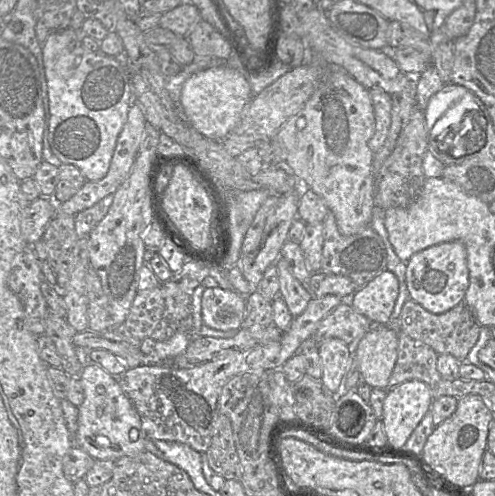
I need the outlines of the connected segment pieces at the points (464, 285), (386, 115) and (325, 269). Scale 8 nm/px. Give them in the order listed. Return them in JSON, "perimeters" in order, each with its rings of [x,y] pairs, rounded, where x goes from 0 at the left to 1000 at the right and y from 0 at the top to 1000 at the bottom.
{"perimeters":[[[[929,486],[871,496],[836,512],[820,530],[818,567],[828,605],[875,633],[893,633],[933,613],[947,579],[943,506]]],[[[745,179],[758,234],[758,264],[745,284],[747,300],[762,308],[776,292],[790,254],[792,196],[772,179]]],[[[667,425],[651,448],[655,490],[646,550],[703,558],[721,581],[729,581],[770,550],[784,546],[782,506],[774,482],[749,458],[739,456],[713,474],[693,474]]]]}

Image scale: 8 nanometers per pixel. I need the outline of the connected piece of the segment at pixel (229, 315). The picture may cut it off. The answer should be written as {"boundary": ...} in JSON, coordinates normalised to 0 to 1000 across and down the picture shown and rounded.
{"boundary":[[[442,579],[414,581],[406,597],[406,641],[424,661],[481,665],[495,641],[495,597]]]}

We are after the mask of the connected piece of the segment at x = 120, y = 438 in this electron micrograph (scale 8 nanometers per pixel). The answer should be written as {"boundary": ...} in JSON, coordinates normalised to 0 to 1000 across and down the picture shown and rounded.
{"boundary":[[[176,730],[158,768],[168,784],[170,808],[158,821],[156,865],[147,875],[149,901],[166,905],[194,927],[234,929],[291,909],[325,921],[311,893],[287,865],[281,835],[240,776],[236,760],[198,736]]]}

